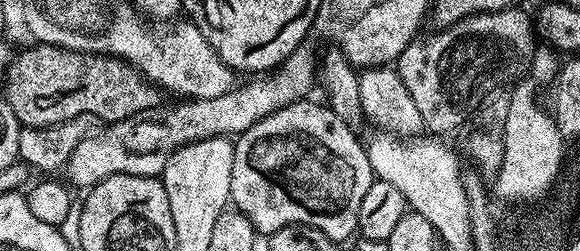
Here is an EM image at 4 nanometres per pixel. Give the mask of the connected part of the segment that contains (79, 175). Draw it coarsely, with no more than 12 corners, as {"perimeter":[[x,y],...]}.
{"perimeter":[[301,47],[214,99],[156,103],[105,124],[66,173],[87,191],[110,175],[160,177],[181,145],[245,133],[305,100]]}

